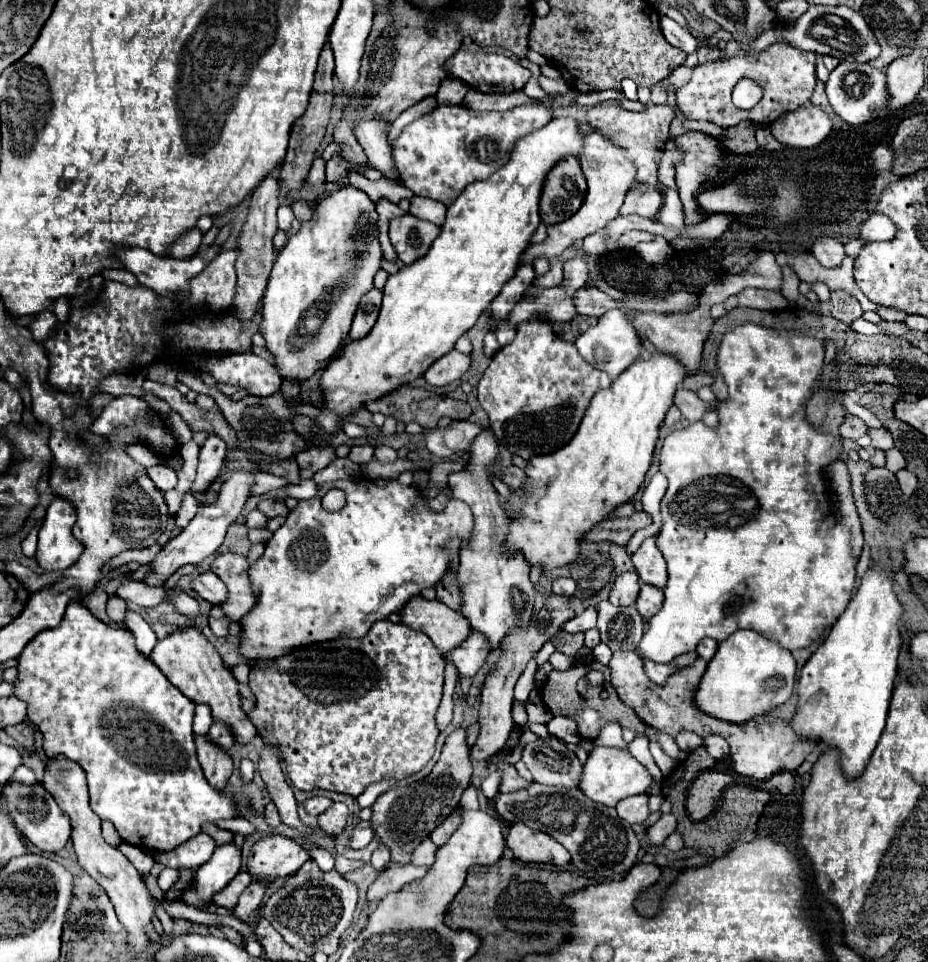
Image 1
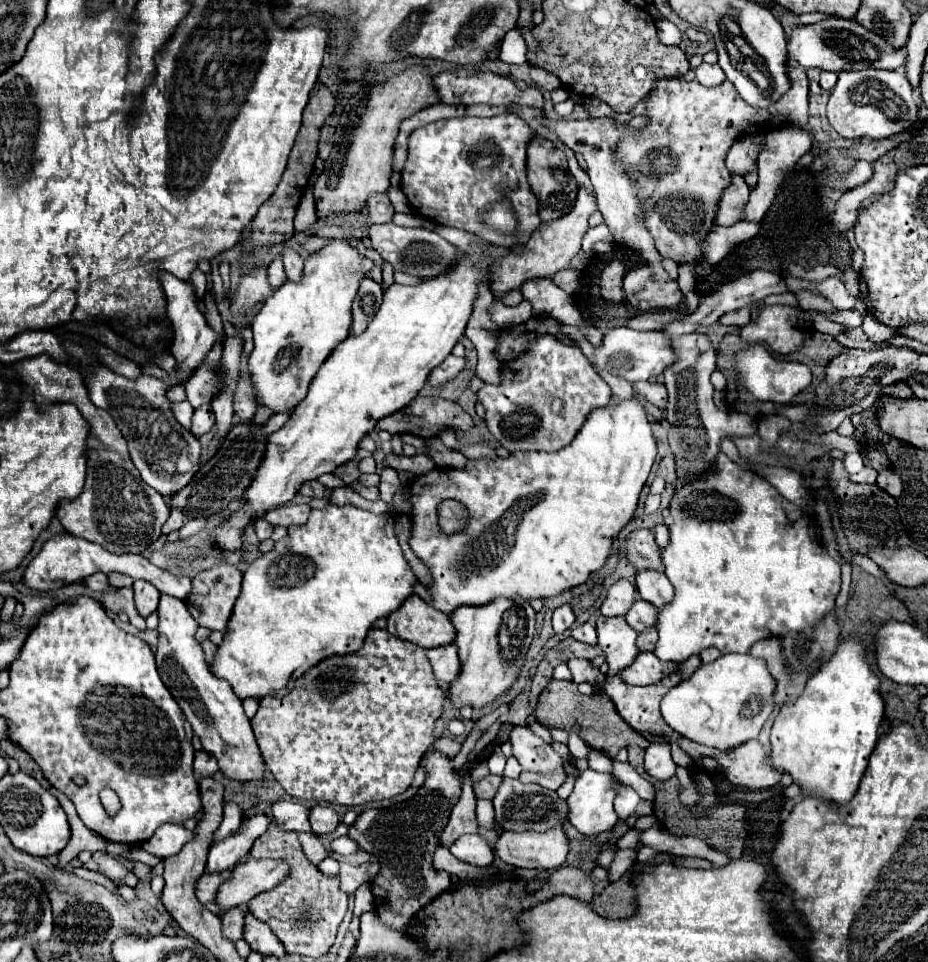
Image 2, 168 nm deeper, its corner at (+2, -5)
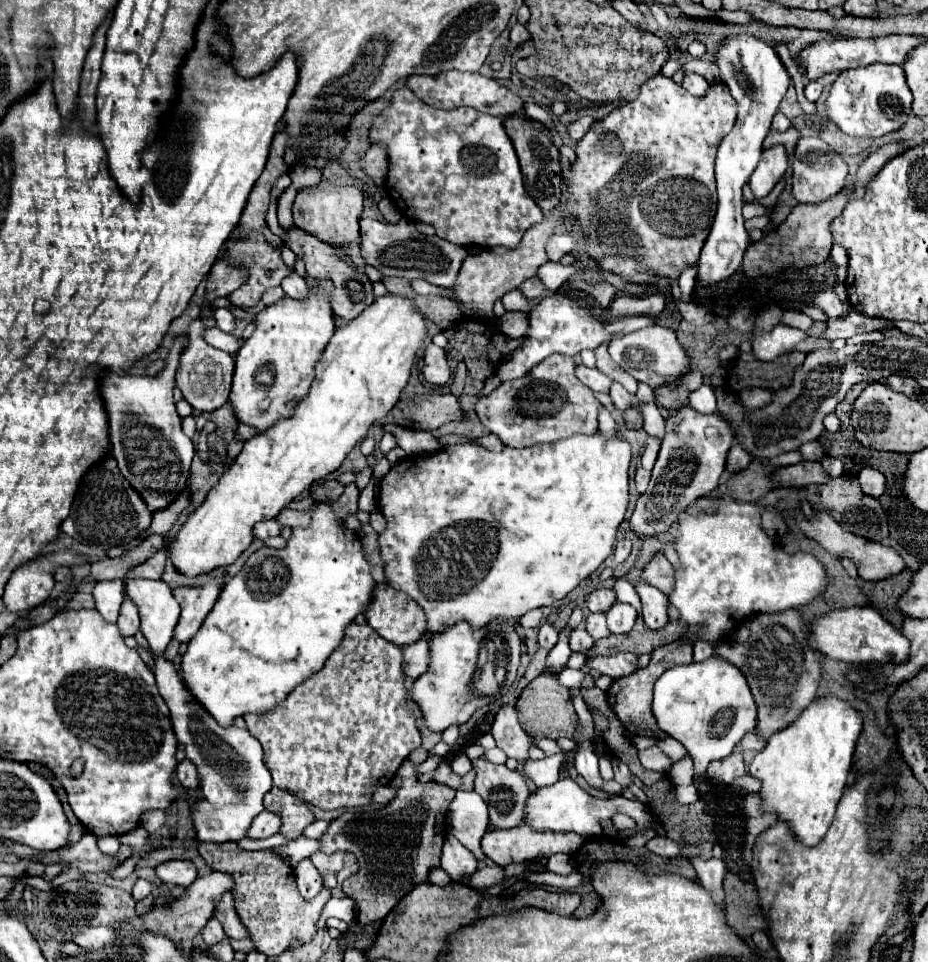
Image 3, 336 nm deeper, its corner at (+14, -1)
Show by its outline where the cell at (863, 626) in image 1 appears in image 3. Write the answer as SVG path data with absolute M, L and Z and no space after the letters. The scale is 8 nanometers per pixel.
M835 694L815 698L789 726L777 730L765 748L755 754L749 774L763 782L763 810L787 820L791 830L807 846L815 846L829 830L839 798L847 784L863 714Z

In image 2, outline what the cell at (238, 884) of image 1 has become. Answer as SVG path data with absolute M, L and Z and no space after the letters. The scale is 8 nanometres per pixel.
M223 870L221 874L201 874L201 878L197 878L197 898L201 904L209 904L209 902L215 902L215 894L217 894L217 888L229 878L229 870Z

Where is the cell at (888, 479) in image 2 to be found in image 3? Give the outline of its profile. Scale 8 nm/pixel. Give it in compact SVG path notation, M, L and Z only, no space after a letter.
M863 468L857 478L859 478L859 484L861 484L865 494L875 496L875 498L879 498L883 494L883 490L885 490L885 476L879 470Z

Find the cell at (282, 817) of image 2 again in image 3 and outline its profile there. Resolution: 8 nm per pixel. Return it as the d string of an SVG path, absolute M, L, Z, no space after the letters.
M263 810L249 828L249 838L269 838L281 830L281 818L275 812Z

